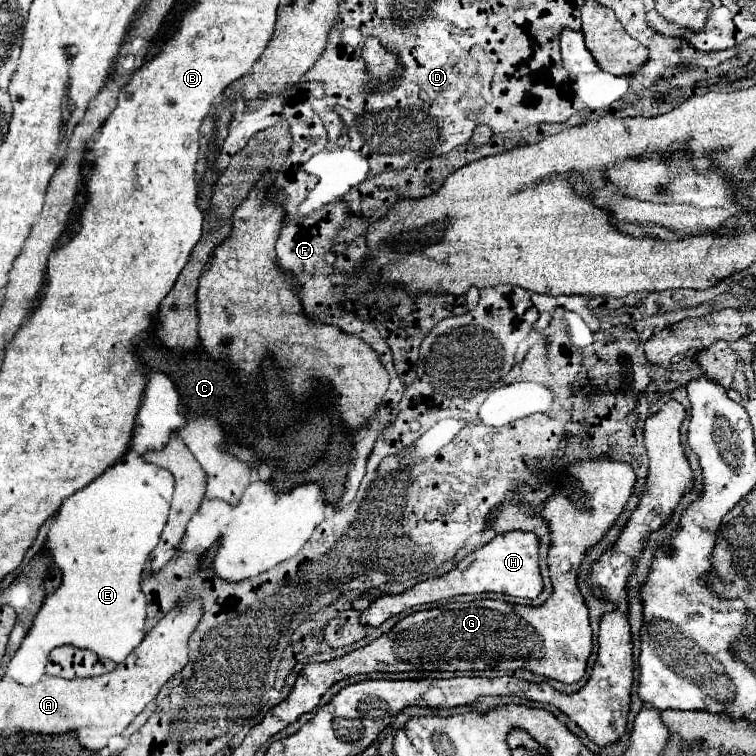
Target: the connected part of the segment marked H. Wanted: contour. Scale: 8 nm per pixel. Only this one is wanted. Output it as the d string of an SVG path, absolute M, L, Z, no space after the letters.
M511 530L505 534L497 534L493 540L489 540L479 550L469 552L447 574L423 580L401 594L379 596L377 600L371 602L369 608L361 610L359 622L365 626L381 626L389 616L411 610L413 606L419 606L419 604L437 602L437 600L451 598L457 594L497 592L497 594L509 594L509 596L519 596L519 598L537 598L541 594L541 588L543 588L537 556L539 556L539 544L537 544L537 536L533 536L533 532Z

